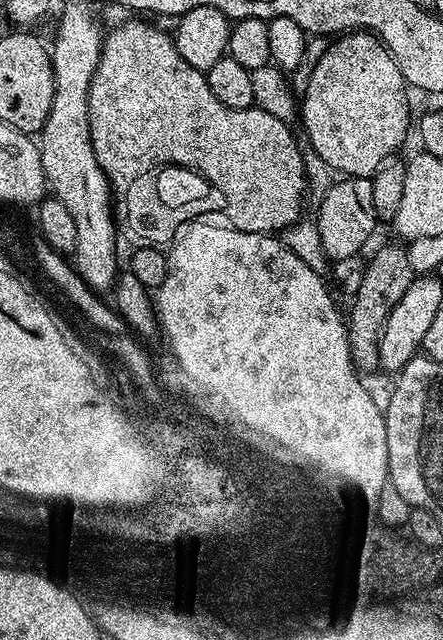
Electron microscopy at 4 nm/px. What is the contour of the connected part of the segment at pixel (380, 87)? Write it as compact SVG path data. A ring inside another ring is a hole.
M358 29L335 38L327 46L324 57L320 57L312 69L308 89L300 95L300 119L302 115L302 127L310 138L309 150L315 151L330 166L331 172L339 176L355 179L373 177L382 164L393 156L390 154L405 141L406 134L409 131L411 134L412 114L405 96L406 87L406 79L400 73L392 53L377 34Z

